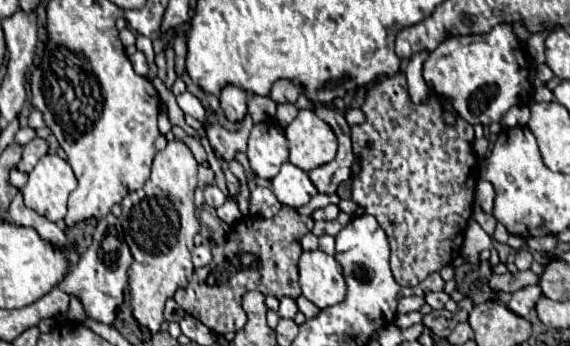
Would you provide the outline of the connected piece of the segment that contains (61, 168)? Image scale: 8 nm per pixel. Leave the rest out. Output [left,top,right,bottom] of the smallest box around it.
[22,155,76,221]

